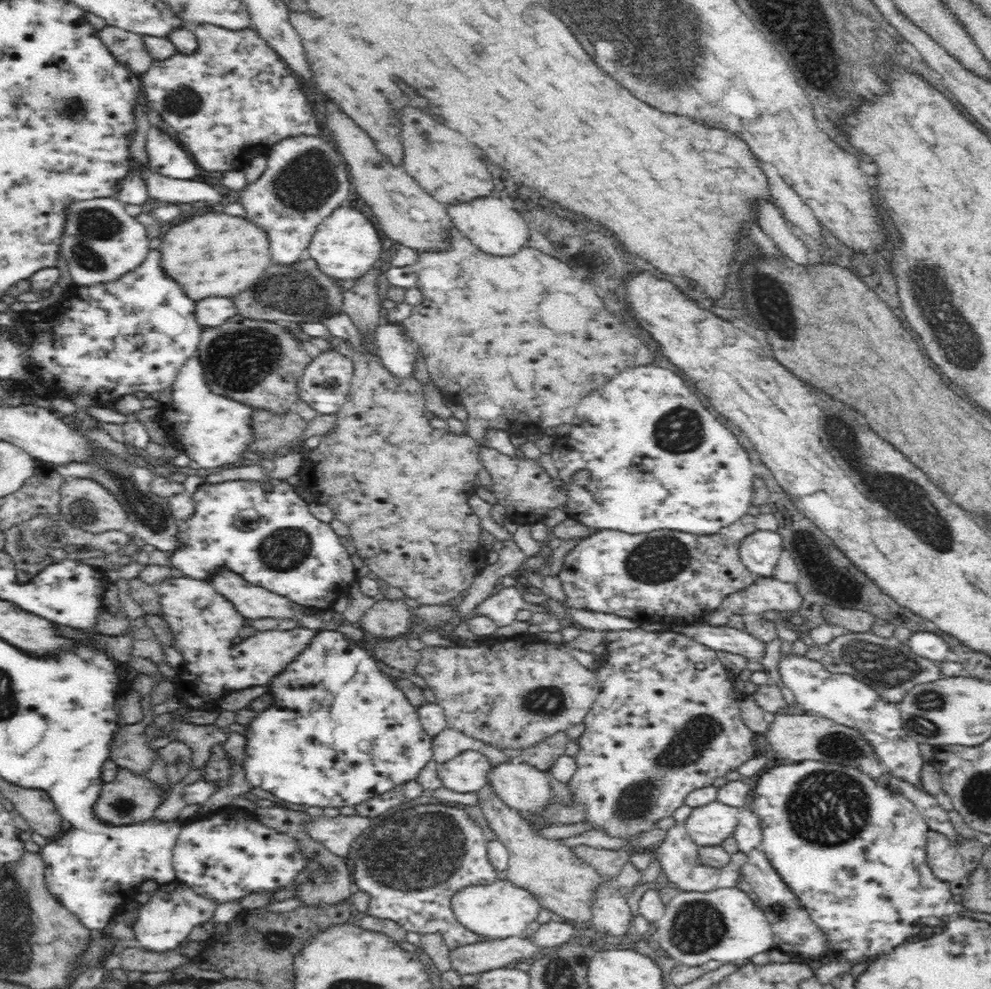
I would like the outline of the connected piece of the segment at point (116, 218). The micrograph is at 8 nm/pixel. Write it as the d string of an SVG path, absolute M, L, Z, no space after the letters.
M98 198L72 204L66 236L62 240L62 254L74 286L92 288L98 284L112 284L122 276L136 272L150 252L150 238L146 228L136 222L116 198Z

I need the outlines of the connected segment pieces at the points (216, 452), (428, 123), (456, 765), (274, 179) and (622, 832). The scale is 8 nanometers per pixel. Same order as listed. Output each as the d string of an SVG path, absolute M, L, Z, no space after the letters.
M190 358L180 368L172 386L172 410L176 412L176 422L168 420L164 430L168 442L178 450L184 450L200 468L222 470L228 464L240 462L244 452L252 452L252 444L258 440L258 432L254 428L256 408L210 392L202 370L200 358Z
M406 108L406 112L408 114L402 116L402 144L406 154L402 168L418 180L420 188L444 206L470 204L474 200L490 198L494 190L492 174L466 138L426 116L418 108Z
M478 750L462 752L448 764L438 766L438 778L442 780L444 788L460 794L478 794L490 782L492 772L494 762Z
M298 134L276 142L266 152L266 158L266 172L240 192L240 202L246 208L248 220L266 228L274 262L292 264L306 258L314 232L334 210L344 206L352 178L348 178L346 160L340 160L340 154L328 142L314 134Z
M642 628L606 632L604 646L606 646L606 654L600 658L600 666L596 670L602 690L598 694L598 700L594 702L594 708L590 710L590 714L584 720L586 730L578 738L580 750L574 758L576 770L574 770L572 780L568 782L568 790L572 794L574 804L584 808L584 822L590 822L596 832L602 832L610 838L618 838L618 840L624 840L626 844L630 844L630 838L636 838L638 834L652 830L658 820L674 818L674 812L686 804L686 798L690 796L690 792L710 788L716 778L724 776L730 770L738 770L744 762L756 758L756 750L758 750L754 744L756 732L750 730L742 718L742 700L746 696L734 688L734 674L722 666L714 648L708 648L686 634L676 634L670 630L668 632L662 632L662 630L660 632L644 632Z

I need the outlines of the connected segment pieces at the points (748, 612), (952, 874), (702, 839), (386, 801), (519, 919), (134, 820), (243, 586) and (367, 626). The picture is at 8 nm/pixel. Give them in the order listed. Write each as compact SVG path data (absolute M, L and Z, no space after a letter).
M758 578L752 588L738 596L730 596L722 602L722 610L730 614L740 614L744 618L758 618L762 612L774 610L778 614L794 614L802 610L804 600L798 586L780 582L778 578Z
M928 834L928 866L938 880L954 884L960 878L968 876L968 870L962 868L962 856L958 848L944 834Z
M714 802L702 808L694 808L684 826L690 838L700 848L714 848L722 846L724 840L734 838L738 818L740 818L740 808L730 808L720 802Z
M414 780L410 784L400 784L398 788L394 788L392 792L386 792L384 796L378 796L374 800L368 800L366 804L358 804L356 806L356 812L360 816L380 816L380 814L386 814L390 810L394 810L396 806L400 806L402 802L408 802L408 800L416 800L420 796L424 796L424 788Z
M496 880L490 886L464 888L452 898L452 908L454 908L454 914L458 916L458 922L468 930L484 938L506 940L506 938L518 938L526 934L528 924L538 920L542 902L540 902L540 896L528 888L520 888L508 880Z
M120 770L118 778L102 788L102 798L98 798L98 804L94 806L94 814L98 814L98 820L106 824L126 826L154 820L158 808L160 808L160 792L156 792L154 784L146 780L146 776L136 776L130 770Z
M222 570L222 576L216 576L216 580L212 582L212 586L216 588L216 592L226 598L234 608L236 612L240 612L244 618L250 618L250 620L258 620L258 618L276 618L276 620L296 620L300 626L298 628L306 628L306 630L312 630L312 632L318 632L318 630L326 630L328 628L328 622L322 622L322 610L314 610L314 608L304 608L300 604L294 604L290 600L286 600L284 596L278 596L270 590L264 590L264 588L254 588L252 584L248 584L246 580L242 580L240 576L236 576L232 570Z
M382 600L376 602L364 618L358 622L358 626L368 634L374 634L376 638L398 638L408 636L412 610L404 604L404 600Z

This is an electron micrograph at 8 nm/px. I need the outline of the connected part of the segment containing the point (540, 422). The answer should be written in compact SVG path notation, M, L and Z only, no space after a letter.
M456 228L452 242L454 248L450 252L420 252L414 268L424 302L412 308L412 316L408 316L402 326L414 342L422 344L434 384L450 396L454 404L460 404L468 436L472 436L478 448L490 448L486 438L490 428L508 434L532 434L536 430L572 424L576 420L574 408L586 398L586 392L602 388L610 378L614 380L616 374L638 366L638 362L650 364L650 360L654 360L656 342L632 318L632 310L622 308L622 300L618 300L618 292L622 290L614 288L614 280L610 280L614 268L626 260L626 248L618 248L614 240L610 240L610 268L602 272L602 292L598 292L598 284L588 284L590 292L580 292L586 288L586 284L582 284L586 280L578 276L578 270L534 248L522 248L512 258L488 256Z

